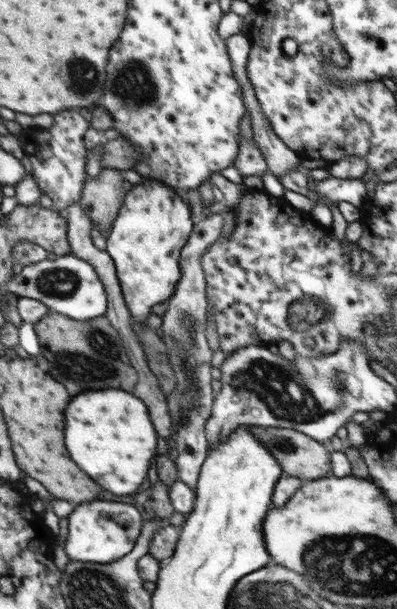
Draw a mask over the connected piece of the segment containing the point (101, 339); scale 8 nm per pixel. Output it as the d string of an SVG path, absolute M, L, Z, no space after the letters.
M50 311L34 324L40 343L40 353L52 365L54 377L70 389L70 393L78 395L82 391L98 391L98 389L134 389L139 381L137 369L130 361L126 344L118 330L106 315L92 320L78 321L61 313Z

